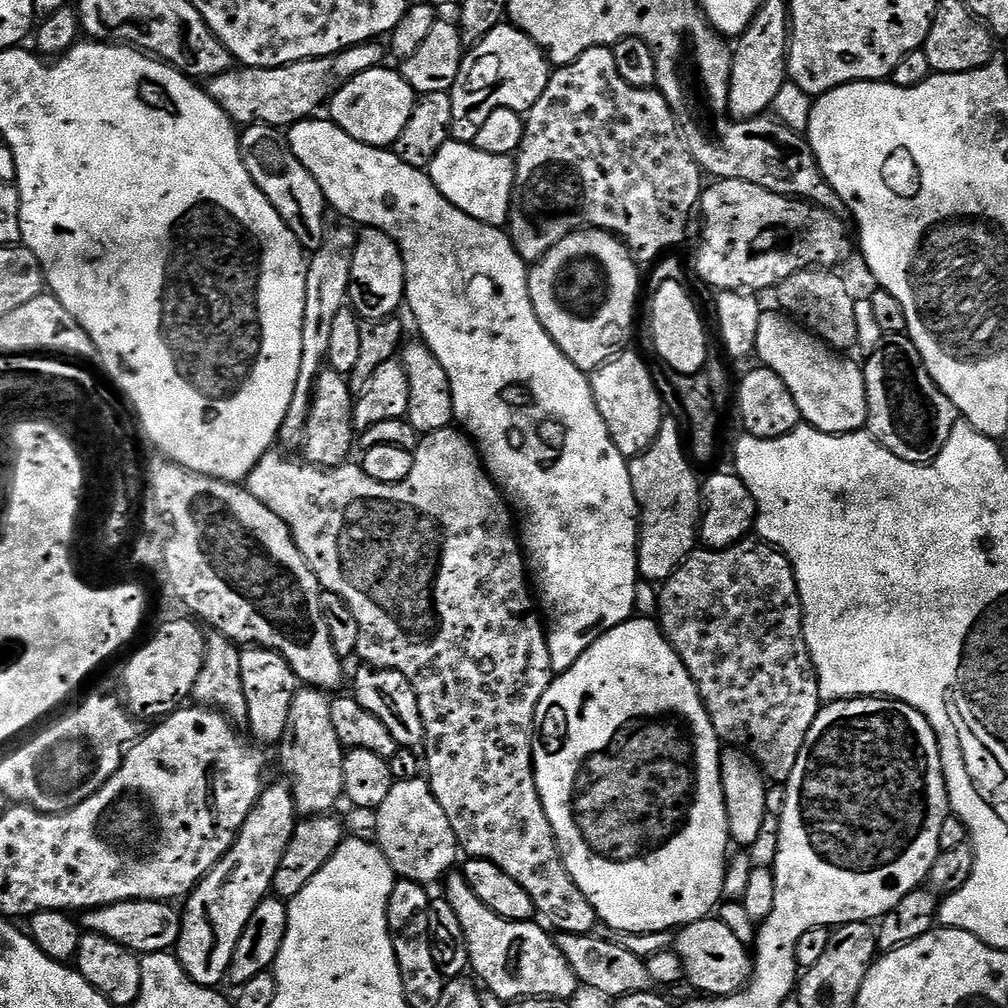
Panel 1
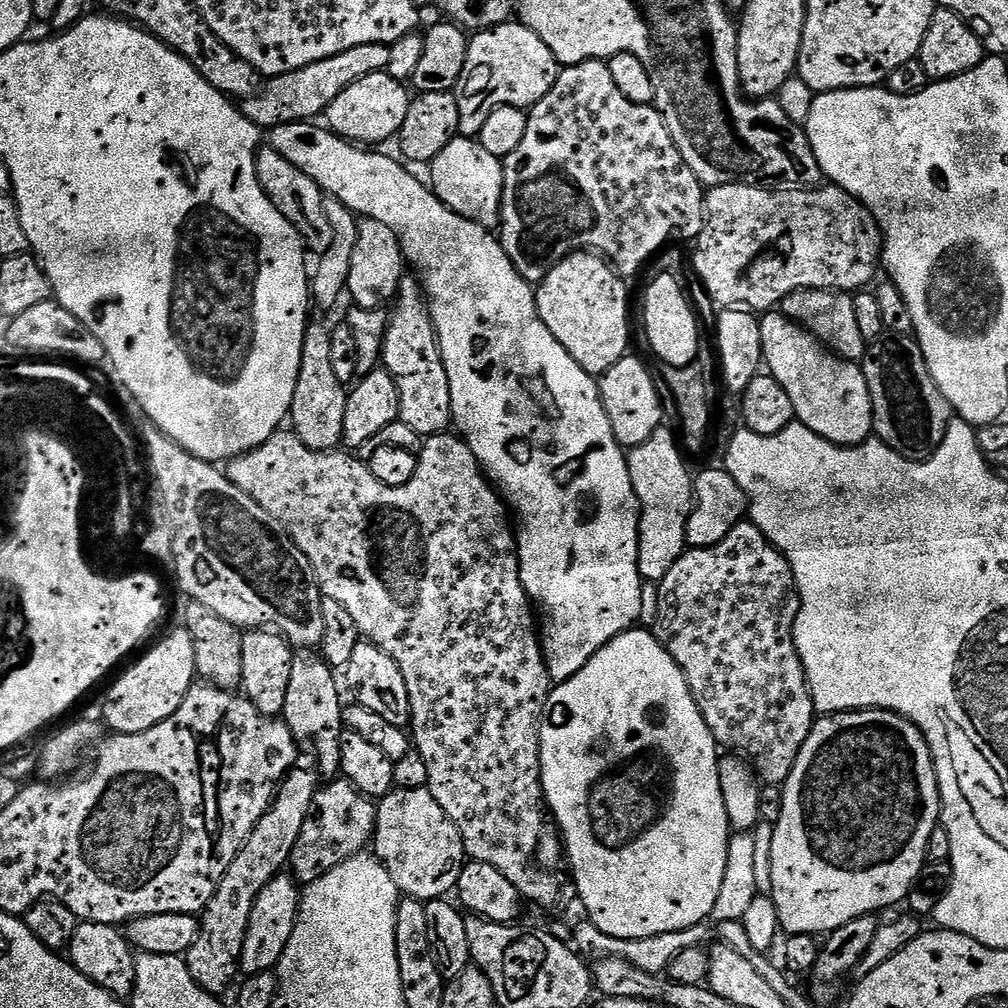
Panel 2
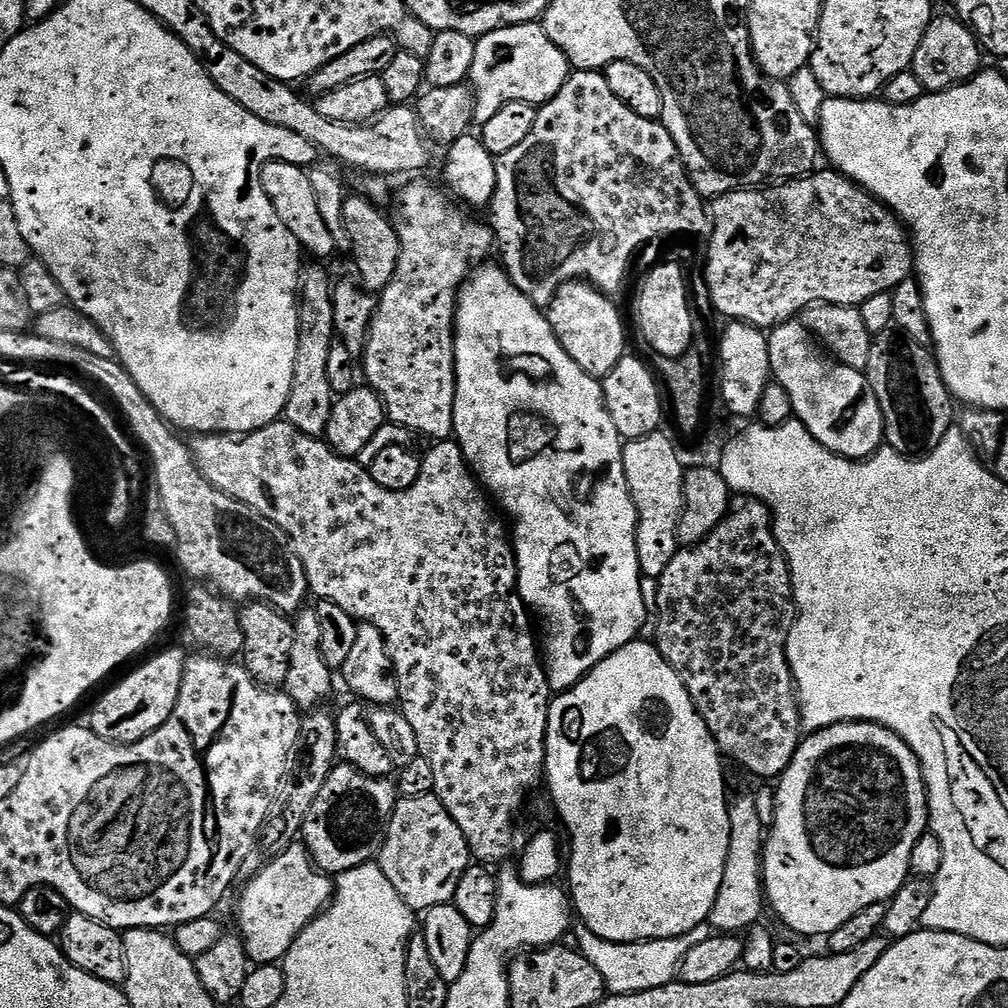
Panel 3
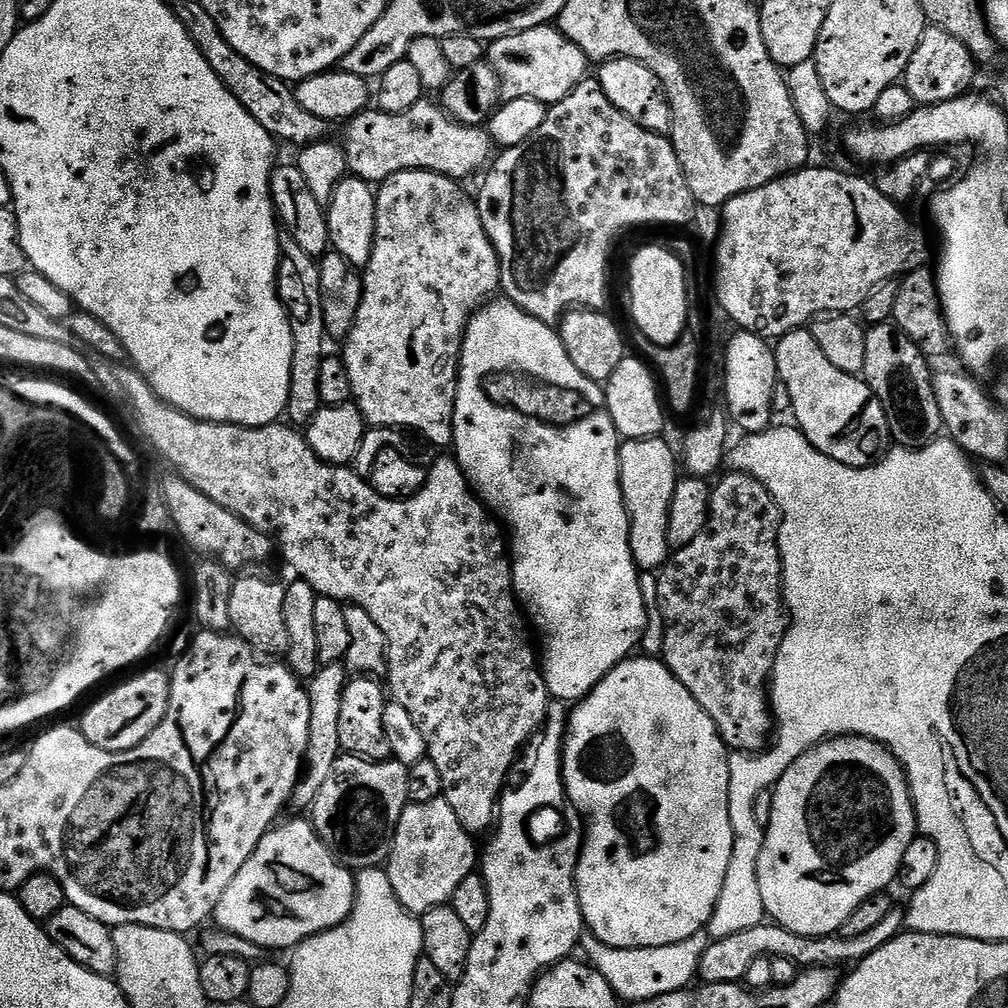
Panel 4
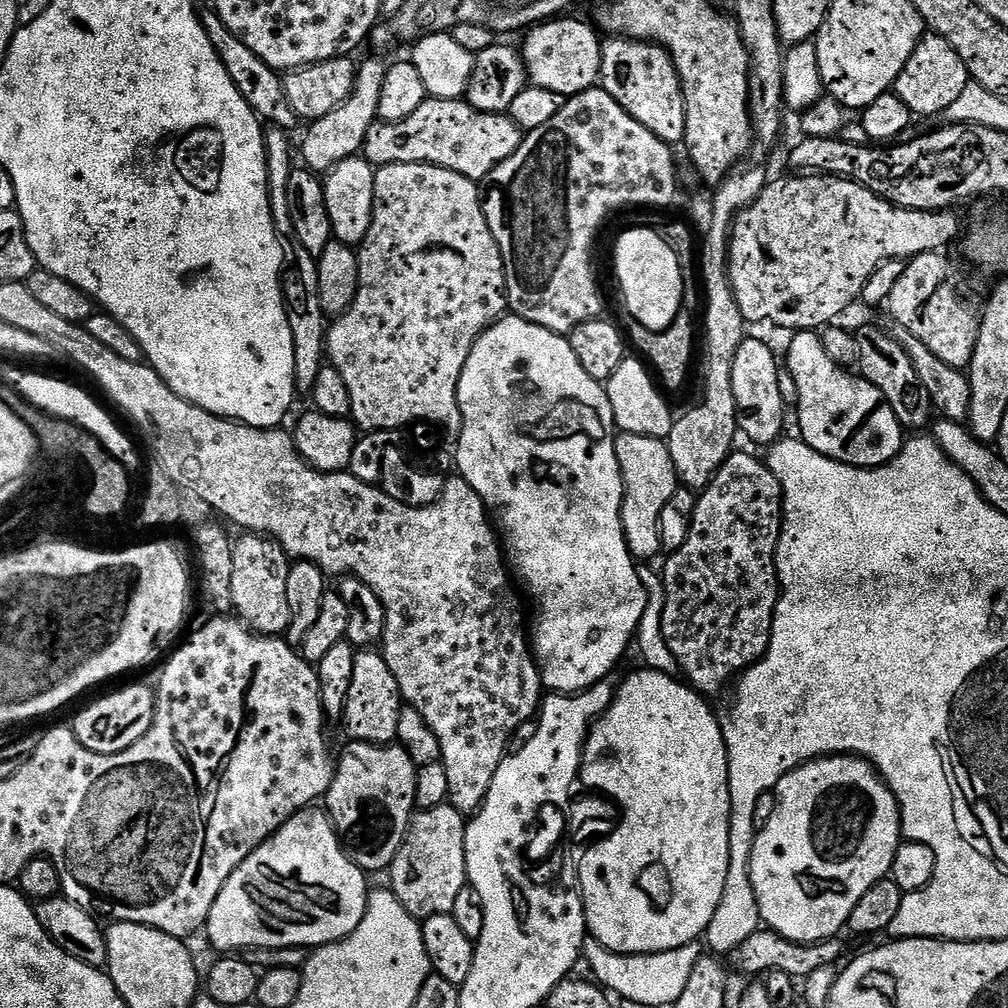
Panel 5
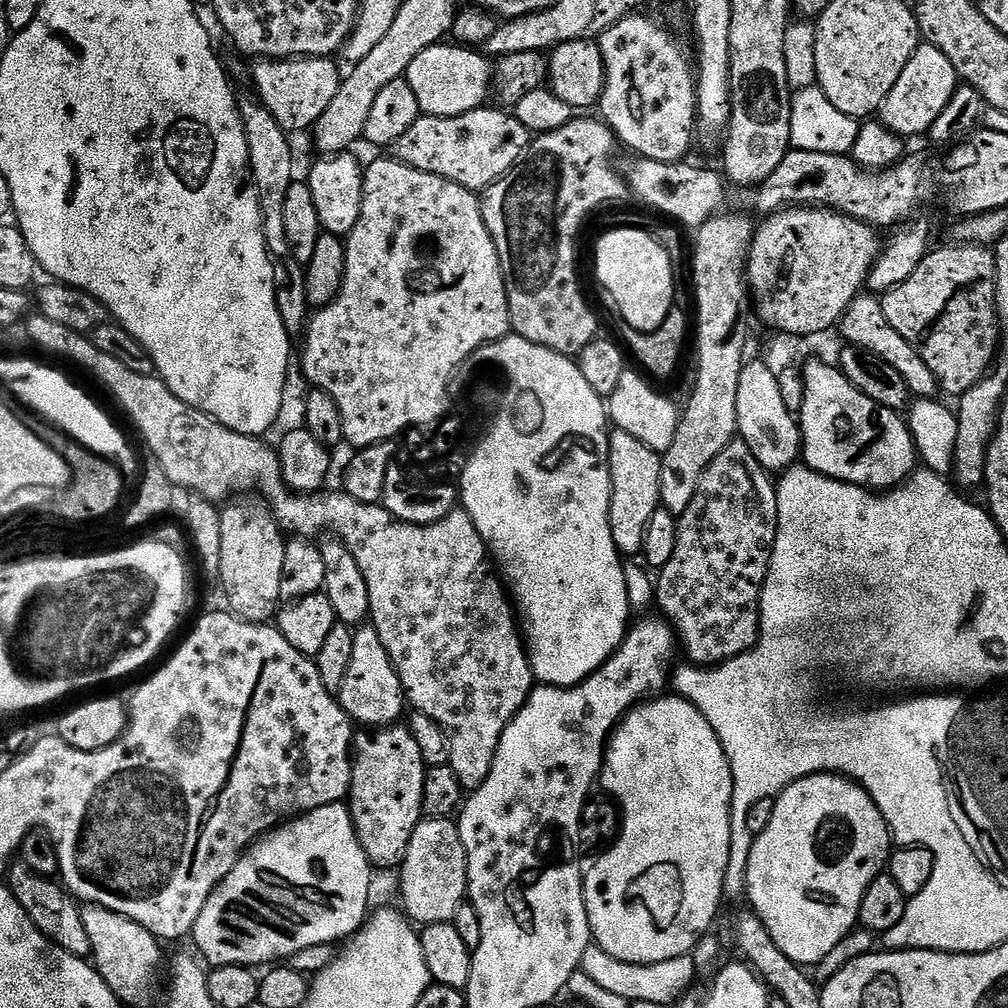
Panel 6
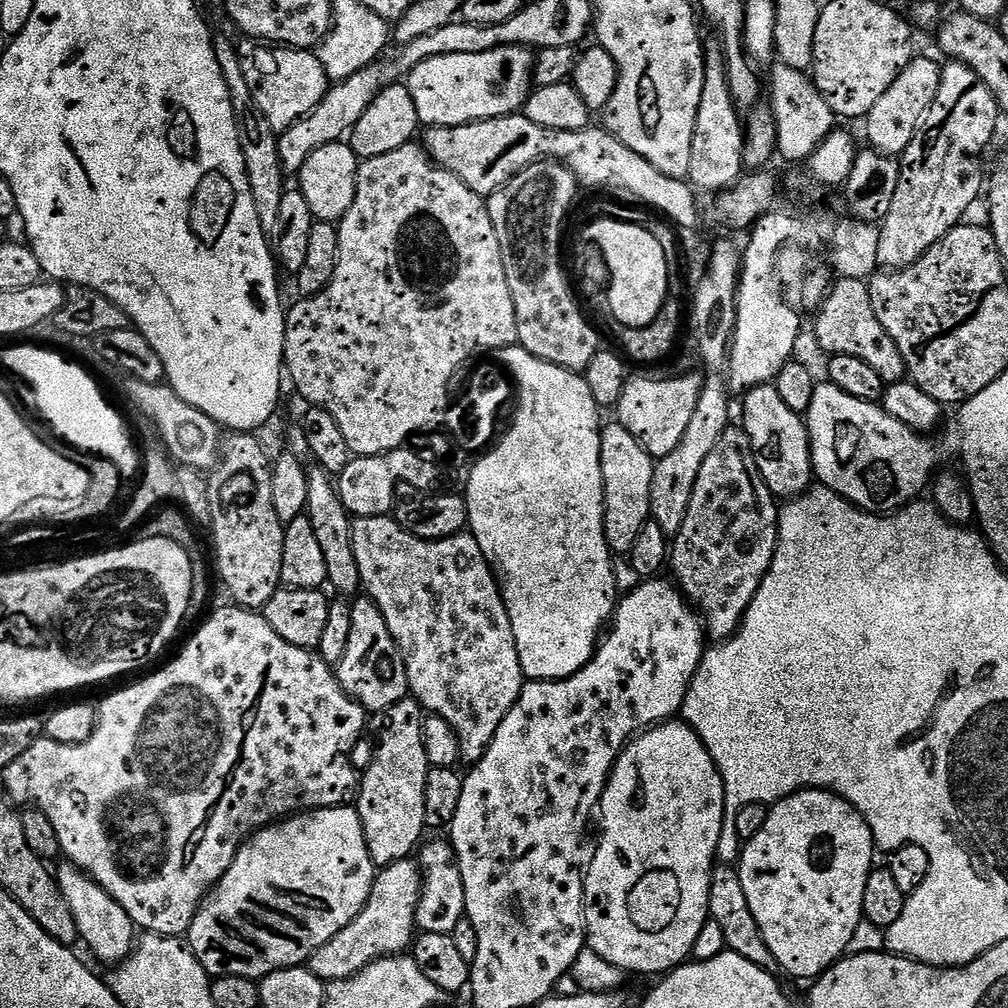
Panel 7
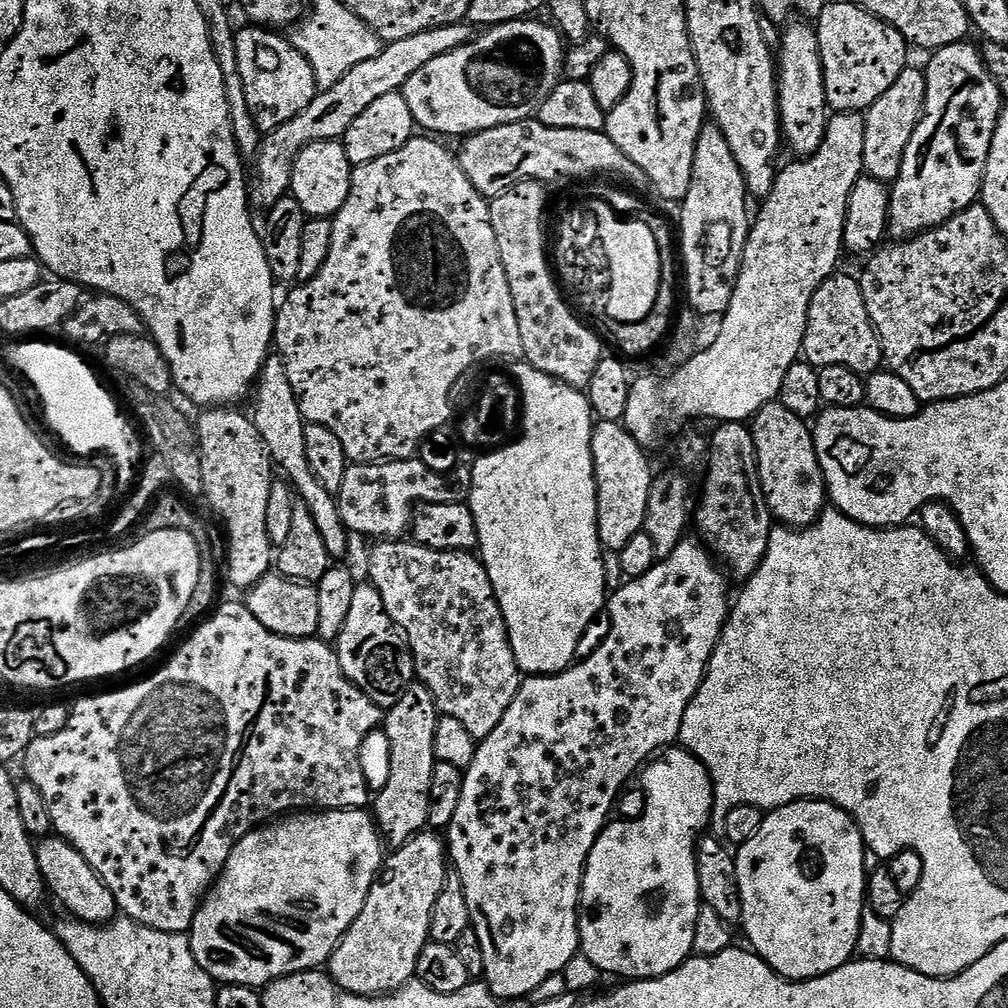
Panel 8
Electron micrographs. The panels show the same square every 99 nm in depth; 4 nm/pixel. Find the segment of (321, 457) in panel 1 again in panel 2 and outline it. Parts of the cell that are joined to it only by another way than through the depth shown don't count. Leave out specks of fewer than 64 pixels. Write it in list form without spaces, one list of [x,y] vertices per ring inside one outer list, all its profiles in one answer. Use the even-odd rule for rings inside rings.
[[[313,319],[304,331],[302,342],[302,366],[294,386],[290,428],[310,450],[331,452],[342,444],[342,422],[346,419],[346,402],[349,389],[334,375],[330,359],[330,338],[332,328],[322,321]]]

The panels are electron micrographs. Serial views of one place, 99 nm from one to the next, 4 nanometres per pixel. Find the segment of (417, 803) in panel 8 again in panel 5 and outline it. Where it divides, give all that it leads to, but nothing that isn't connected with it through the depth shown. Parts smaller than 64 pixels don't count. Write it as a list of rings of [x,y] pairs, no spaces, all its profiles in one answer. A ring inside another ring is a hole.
[[[352,740],[341,756],[339,753],[336,773],[322,804],[348,857],[365,873],[391,869],[398,850],[404,844],[417,811],[414,798],[416,770],[416,763],[408,751],[396,742],[367,744]]]

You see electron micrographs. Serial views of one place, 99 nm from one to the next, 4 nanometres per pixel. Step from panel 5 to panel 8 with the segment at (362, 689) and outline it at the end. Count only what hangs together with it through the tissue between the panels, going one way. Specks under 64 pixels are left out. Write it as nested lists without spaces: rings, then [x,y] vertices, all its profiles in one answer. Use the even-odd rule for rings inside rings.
[[[371,582],[357,583],[350,615],[346,617],[346,626],[342,626],[342,634],[335,640],[334,647],[348,681],[362,689],[366,698],[373,700],[382,710],[392,708],[413,683],[416,667],[408,642],[390,614],[386,614],[382,594],[378,594]]]

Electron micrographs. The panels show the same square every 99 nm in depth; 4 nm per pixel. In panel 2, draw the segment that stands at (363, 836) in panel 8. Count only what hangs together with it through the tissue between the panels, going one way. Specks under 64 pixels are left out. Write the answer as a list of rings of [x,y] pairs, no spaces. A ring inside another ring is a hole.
[[[288,874],[275,876],[262,890],[262,894],[258,894],[250,914],[246,938],[242,942],[242,954],[238,965],[239,971],[245,977],[257,976],[260,972],[271,972],[279,965],[286,950],[286,942],[290,942],[296,911],[300,908],[301,895],[301,889],[295,879]]]

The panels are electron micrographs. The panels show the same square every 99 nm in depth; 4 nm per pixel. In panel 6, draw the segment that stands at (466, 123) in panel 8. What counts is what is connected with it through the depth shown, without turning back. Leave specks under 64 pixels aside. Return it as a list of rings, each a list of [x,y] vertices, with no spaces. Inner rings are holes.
[[[441,42],[422,50],[406,73],[410,90],[418,98],[421,113],[426,116],[461,116],[485,107],[488,91],[494,88],[494,64],[487,55],[468,46]],[[478,52],[478,53],[476,53]],[[480,55],[480,56],[479,56]]]

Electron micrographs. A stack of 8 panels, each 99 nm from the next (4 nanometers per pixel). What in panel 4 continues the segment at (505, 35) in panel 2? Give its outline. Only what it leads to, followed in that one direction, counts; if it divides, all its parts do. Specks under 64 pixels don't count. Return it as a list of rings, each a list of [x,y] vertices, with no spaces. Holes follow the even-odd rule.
[[[551,23],[491,41],[486,48],[486,60],[500,79],[501,101],[534,98],[549,106],[573,92],[589,75],[590,67],[588,55]]]

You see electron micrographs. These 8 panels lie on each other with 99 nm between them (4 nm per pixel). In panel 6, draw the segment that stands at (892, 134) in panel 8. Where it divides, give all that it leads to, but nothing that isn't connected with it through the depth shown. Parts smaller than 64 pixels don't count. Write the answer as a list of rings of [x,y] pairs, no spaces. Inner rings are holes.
[[[921,42],[910,62],[906,62],[906,70],[898,74],[898,82],[894,82],[890,94],[880,103],[878,119],[891,132],[905,138],[931,133],[934,122],[938,122],[938,114],[950,106],[950,98],[954,98],[957,87],[958,77],[950,58],[946,58],[938,46]]]

